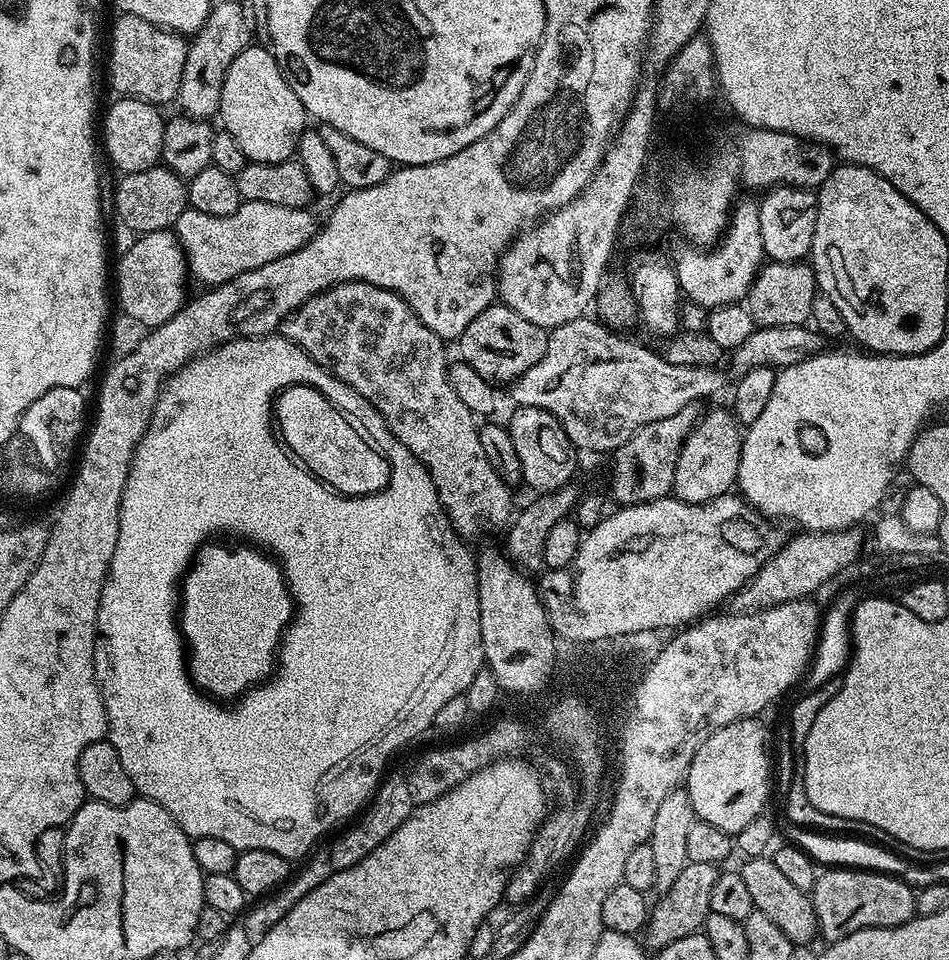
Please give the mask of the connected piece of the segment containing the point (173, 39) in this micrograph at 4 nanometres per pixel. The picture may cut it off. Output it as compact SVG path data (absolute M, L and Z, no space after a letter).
M120 14L117 17L117 20L112 24L112 53L108 56L108 76L112 79L115 95L120 98L129 96L135 100L144 100L148 104L157 106L173 103L182 82L182 66L186 66L188 44L185 37L154 26L137 16Z

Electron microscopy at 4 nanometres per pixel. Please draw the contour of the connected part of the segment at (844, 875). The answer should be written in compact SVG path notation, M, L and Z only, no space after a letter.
M843 866L821 871L810 895L819 935L825 936L828 942L841 940L867 928L892 929L916 916L914 888L901 879L875 871L859 871Z

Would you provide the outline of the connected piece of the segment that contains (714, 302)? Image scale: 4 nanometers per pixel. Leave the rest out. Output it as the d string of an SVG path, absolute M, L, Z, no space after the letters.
M755 199L743 200L733 207L728 226L715 244L705 248L684 246L688 248L674 256L676 277L687 303L711 310L747 301L750 286L754 286L754 278L766 263L766 257L762 246L762 226L758 222L759 203Z

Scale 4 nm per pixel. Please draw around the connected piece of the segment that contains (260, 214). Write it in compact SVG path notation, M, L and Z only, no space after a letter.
M246 200L240 203L234 214L215 216L202 214L189 206L178 218L175 233L180 239L184 257L188 260L188 270L193 281L200 286L225 284L238 274L258 270L266 262L286 258L294 250L310 242L318 231L318 220L311 216L308 208L274 206L274 202L254 202Z

